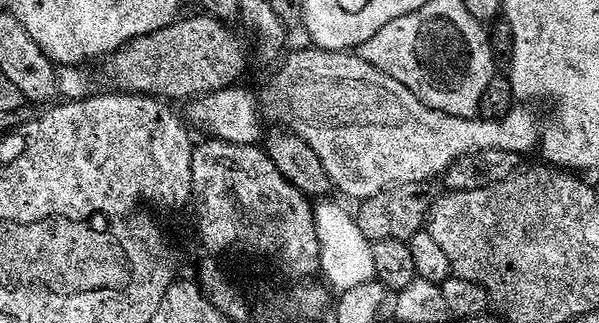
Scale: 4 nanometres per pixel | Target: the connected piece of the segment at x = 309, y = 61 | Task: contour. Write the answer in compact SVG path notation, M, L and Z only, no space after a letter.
M315 46L307 47L301 52L289 51L272 80L272 92L276 95L280 120L284 123L281 125L302 138L302 142L306 142L306 146L318 154L335 191L345 192L355 202L369 200L398 186L435 181L443 177L448 168L454 166L454 162L479 152L525 154L531 148L533 151L532 114L526 109L529 107L516 106L520 108L514 109L501 120L467 120L433 112L418 97L410 94L402 82L394 82L394 78L370 66L370 62L366 62L360 55L352 52L323 52Z

